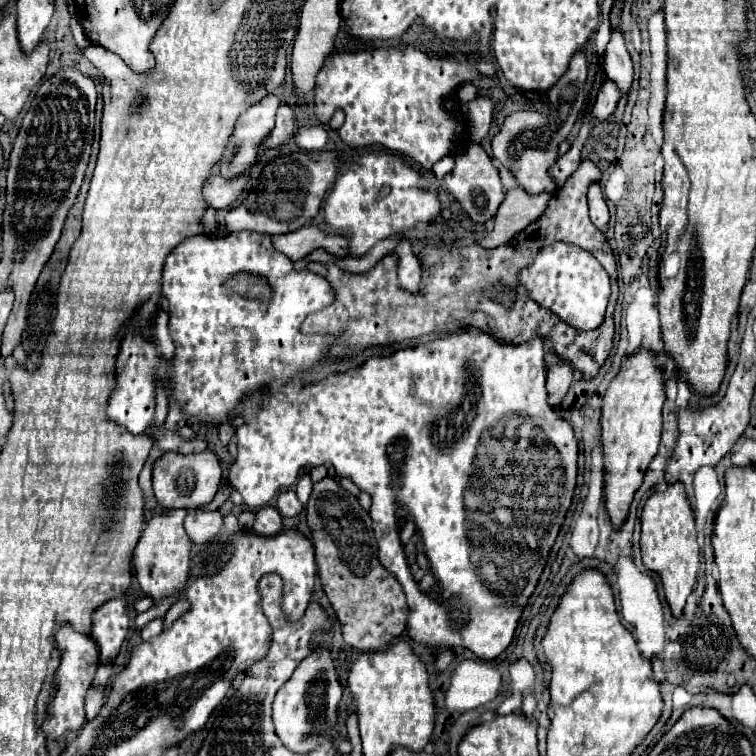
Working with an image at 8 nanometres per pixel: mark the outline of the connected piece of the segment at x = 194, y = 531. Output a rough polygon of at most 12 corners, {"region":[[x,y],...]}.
{"region":[[190,510],[184,528],[194,544],[218,536],[220,510]]}

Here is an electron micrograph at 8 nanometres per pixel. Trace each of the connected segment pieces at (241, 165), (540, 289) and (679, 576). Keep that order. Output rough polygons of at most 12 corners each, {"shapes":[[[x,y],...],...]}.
{"shapes":[[[268,94],[238,118],[222,154],[224,176],[256,160],[280,98]],[[560,240],[518,272],[532,300],[578,330],[604,320],[610,276]],[[684,484],[642,508],[642,562],[680,616],[700,546]]]}

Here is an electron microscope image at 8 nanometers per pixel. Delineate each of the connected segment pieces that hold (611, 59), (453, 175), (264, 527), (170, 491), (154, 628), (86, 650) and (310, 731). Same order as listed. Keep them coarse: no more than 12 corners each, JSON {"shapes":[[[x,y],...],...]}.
{"shapes":[[[614,28],[604,50],[604,72],[622,92],[632,84],[624,32]],[[480,144],[456,154],[444,188],[474,222],[504,200],[500,174]],[[274,506],[256,512],[252,528],[264,536],[282,530],[282,516]],[[164,452],[152,468],[162,508],[200,508],[220,488],[212,452]],[[162,618],[152,620],[142,628],[142,640],[158,636],[162,632]],[[58,624],[60,666],[42,730],[48,740],[86,724],[84,698],[100,652]],[[332,640],[276,692],[272,722],[288,750],[308,754],[338,730],[342,698]]]}

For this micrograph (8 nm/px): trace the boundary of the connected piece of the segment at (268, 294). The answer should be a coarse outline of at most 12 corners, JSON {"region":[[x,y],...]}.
{"region":[[239,273],[222,284],[244,298],[270,304],[272,286],[264,276]]}

